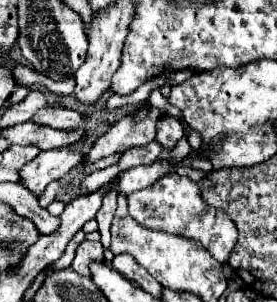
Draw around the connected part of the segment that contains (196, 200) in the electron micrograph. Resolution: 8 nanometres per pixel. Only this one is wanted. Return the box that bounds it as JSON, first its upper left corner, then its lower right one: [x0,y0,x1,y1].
[128,173,238,263]

